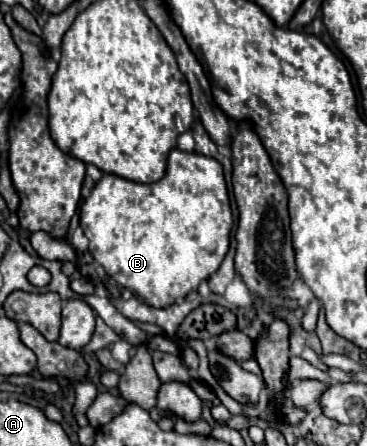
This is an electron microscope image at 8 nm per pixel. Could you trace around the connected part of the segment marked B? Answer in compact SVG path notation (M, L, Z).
M172 149L168 155L166 175L156 183L136 183L106 173L96 181L88 199L80 205L80 227L90 241L88 251L116 279L118 285L130 289L136 297L154 307L168 307L176 299L186 297L200 281L208 279L222 263L234 225L228 189L222 165L212 157Z

